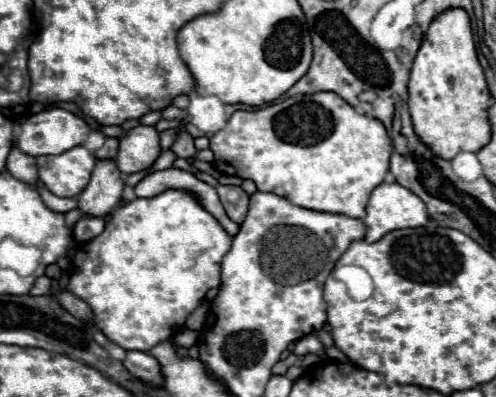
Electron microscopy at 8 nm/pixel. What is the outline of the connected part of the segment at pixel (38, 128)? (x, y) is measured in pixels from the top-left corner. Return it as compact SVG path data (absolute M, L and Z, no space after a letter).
M54 107L28 117L20 129L16 147L32 157L58 155L76 145L84 145L88 133L90 125L82 117Z

